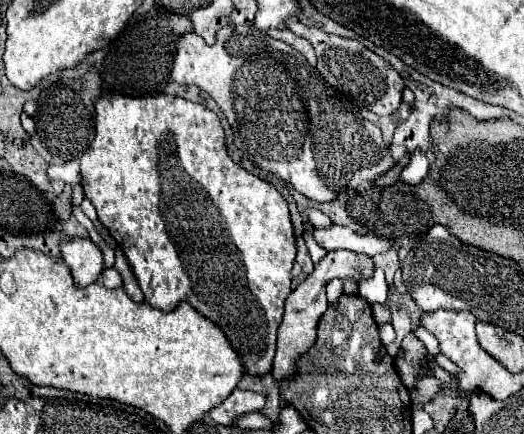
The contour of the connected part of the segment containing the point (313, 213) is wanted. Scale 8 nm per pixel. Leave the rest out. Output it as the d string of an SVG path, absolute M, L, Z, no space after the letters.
M315 208L309 209L308 217L316 228L330 227L333 224L327 215Z

